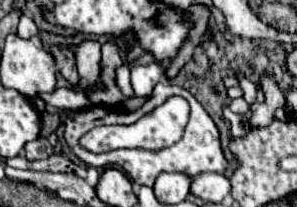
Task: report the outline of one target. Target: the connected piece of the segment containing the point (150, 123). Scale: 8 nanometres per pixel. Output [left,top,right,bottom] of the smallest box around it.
[79,97,189,153]

